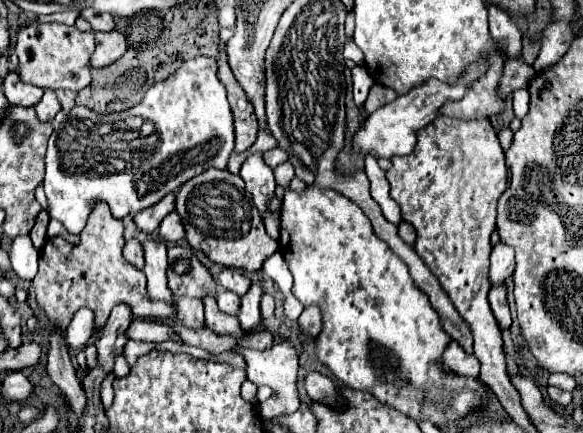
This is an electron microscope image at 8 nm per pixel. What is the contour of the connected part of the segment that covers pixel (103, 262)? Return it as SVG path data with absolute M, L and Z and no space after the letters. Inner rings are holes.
M97 202L87 218L87 226L83 228L83 232L79 234L79 244L71 244L61 236L53 236L45 242L43 250L41 250L41 258L39 258L39 272L31 282L33 294L35 294L35 302L37 306L45 312L45 316L49 318L49 322L61 330L67 328L67 324L71 322L71 316L79 310L79 308L91 308L95 312L95 324L97 328L101 328L107 318L109 312L115 304L125 302L131 306L133 316L135 318L171 318L175 314L175 306L169 306L165 302L151 302L147 298L147 290L145 290L145 274L139 272L137 268L133 268L123 256L121 250L125 246L123 240L123 222L119 218L113 216L111 208L107 202Z

